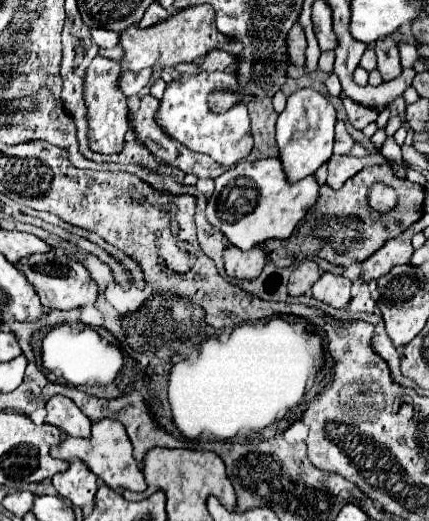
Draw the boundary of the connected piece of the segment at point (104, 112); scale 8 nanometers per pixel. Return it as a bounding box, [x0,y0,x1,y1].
[84,55,130,153]

